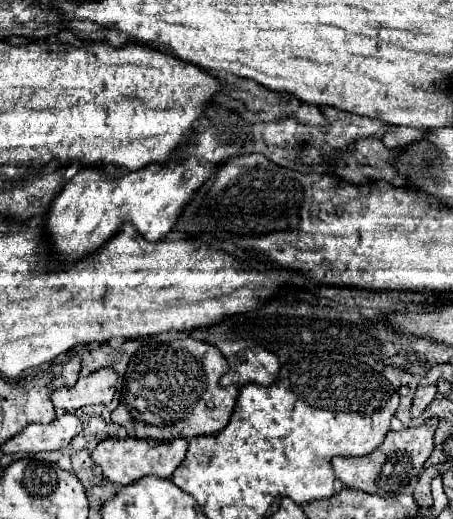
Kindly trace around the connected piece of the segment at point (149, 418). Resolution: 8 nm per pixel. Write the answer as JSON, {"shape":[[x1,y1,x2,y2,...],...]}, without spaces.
{"shape":[[151,340,137,348,137,354,129,358,125,374,119,378,119,406,113,410,111,420,127,430,127,436,139,440,159,440,169,442,175,438,193,438,193,436,215,436,219,434,233,412,239,390,235,386,219,386,219,378,227,372,227,360,221,356,215,346,199,340,171,340,157,342]]}

